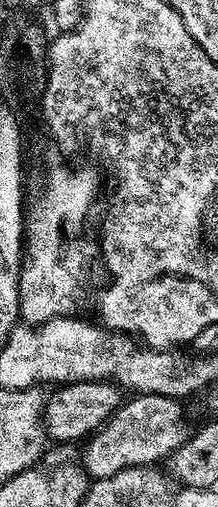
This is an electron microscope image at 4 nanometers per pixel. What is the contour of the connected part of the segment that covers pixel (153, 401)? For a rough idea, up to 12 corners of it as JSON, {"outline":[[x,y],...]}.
{"outline":[[138,394],[85,445],[106,480],[157,465],[192,435],[175,397]]}

